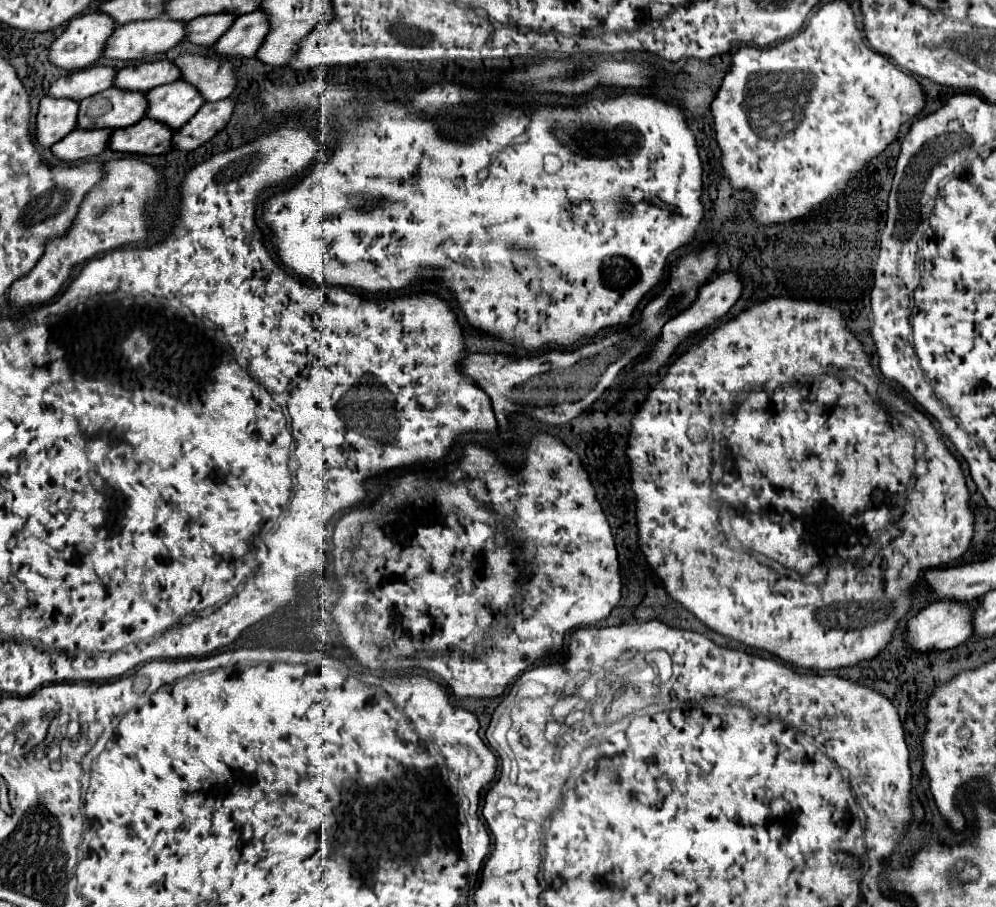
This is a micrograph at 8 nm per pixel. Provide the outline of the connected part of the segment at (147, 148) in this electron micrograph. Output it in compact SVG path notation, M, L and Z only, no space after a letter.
M149 118L137 122L135 126L115 130L109 148L129 154L167 154L173 150L175 130L163 126L163 122L149 122Z

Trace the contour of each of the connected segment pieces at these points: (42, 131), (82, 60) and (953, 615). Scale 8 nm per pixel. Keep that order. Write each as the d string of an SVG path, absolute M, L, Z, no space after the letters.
M41 98L39 114L37 114L37 138L43 146L53 146L63 140L71 130L77 128L77 110L79 102L69 102L69 98Z
M103 12L83 14L69 22L65 32L51 44L49 58L55 66L65 70L81 70L101 58L105 38L113 34L117 24Z
M937 600L923 608L907 624L907 644L915 650L949 650L965 644L973 636L973 612L975 608L969 602L957 600Z

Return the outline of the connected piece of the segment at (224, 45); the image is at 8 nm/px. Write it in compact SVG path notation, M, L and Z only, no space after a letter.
M261 10L237 16L213 50L223 56L253 58L257 54L257 46L261 46L261 38L265 38L265 30L269 30L269 26L265 26L265 14L261 14Z

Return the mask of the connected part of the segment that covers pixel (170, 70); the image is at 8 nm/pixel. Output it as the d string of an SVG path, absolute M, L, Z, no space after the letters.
M155 60L155 62L131 62L115 76L115 86L121 90L141 90L149 92L151 88L169 84L179 80L177 66L169 60Z

